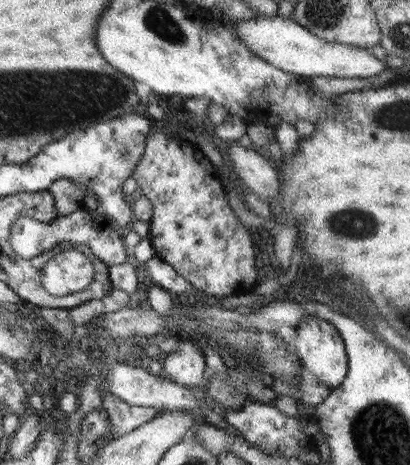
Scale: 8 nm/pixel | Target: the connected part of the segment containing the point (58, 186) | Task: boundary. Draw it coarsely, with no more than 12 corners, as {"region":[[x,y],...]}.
{"region":[[58,179],[47,189],[59,217],[86,209],[86,190]]}

